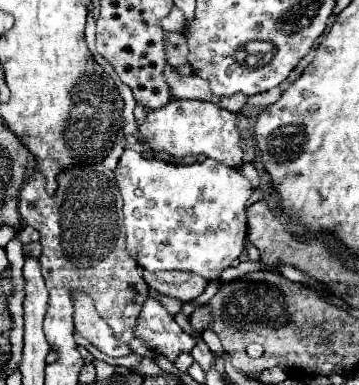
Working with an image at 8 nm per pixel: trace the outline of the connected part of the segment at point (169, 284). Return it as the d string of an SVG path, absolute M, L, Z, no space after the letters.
M143 271L143 279L161 295L175 297L181 303L197 299L207 287L207 281L203 281L203 277L185 271Z

